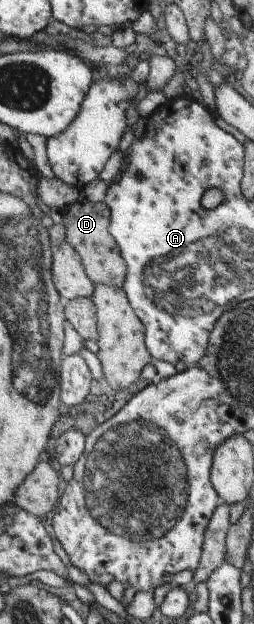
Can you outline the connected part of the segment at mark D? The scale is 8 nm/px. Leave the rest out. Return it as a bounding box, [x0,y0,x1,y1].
[63,195,127,287]

